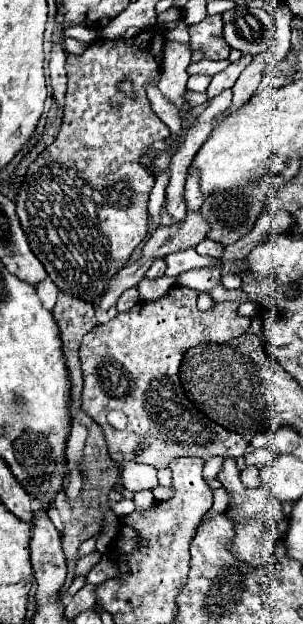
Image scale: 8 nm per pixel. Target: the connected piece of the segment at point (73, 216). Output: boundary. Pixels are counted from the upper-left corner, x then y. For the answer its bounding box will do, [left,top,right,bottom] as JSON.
[17,27,169,303]

